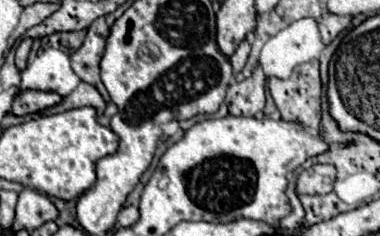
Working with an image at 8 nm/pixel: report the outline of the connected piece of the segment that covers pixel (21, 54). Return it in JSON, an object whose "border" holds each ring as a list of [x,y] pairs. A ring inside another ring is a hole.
{"border":[[[24,37],[22,43],[20,43],[18,49],[16,49],[16,67],[18,67],[20,71],[22,71],[24,65],[26,65],[26,59],[28,59],[30,47],[32,47],[32,39],[30,39],[30,37]]]}

